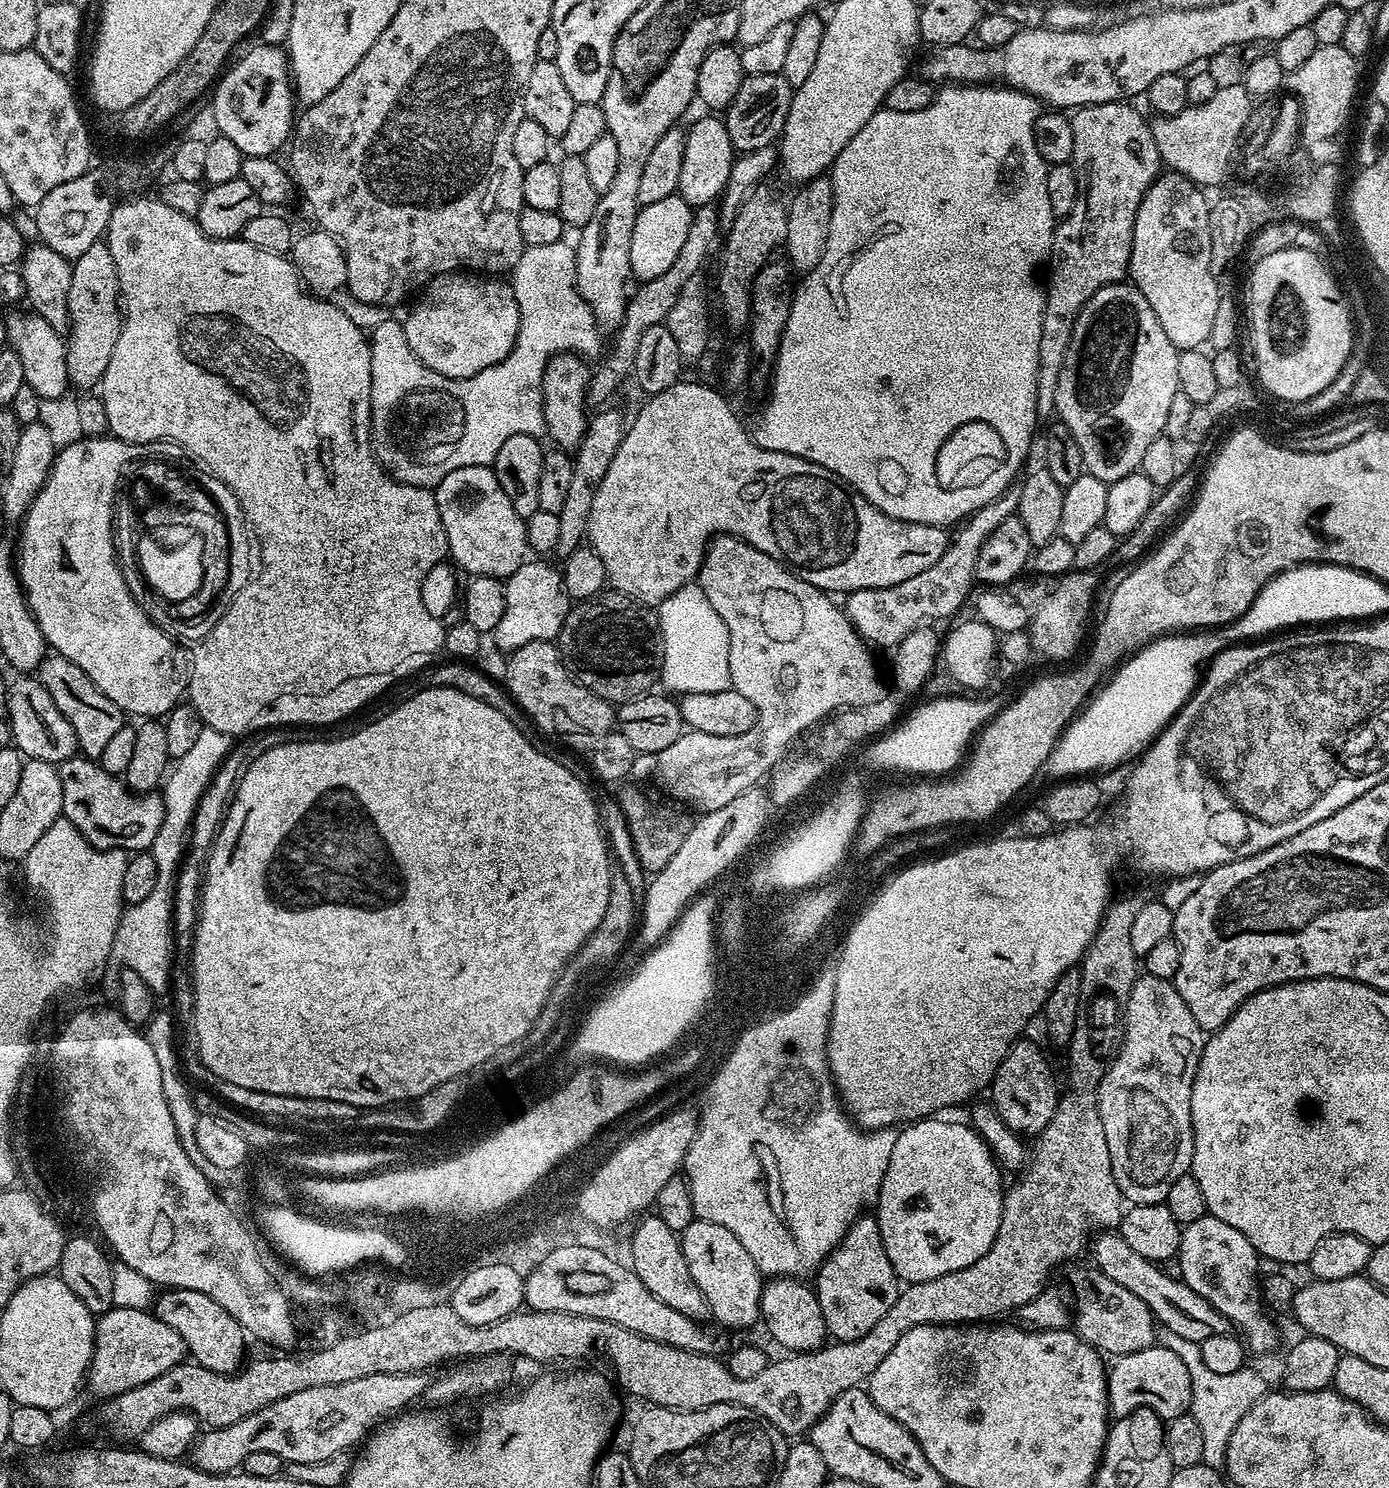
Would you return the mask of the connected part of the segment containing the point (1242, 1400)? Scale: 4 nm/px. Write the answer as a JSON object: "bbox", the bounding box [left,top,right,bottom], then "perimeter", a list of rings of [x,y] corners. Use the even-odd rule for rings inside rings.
{"bbox":[1158,1328,1266,1470],"perimeter":[[[1160,1328],[1158,1332],[1159,1347],[1174,1350],[1186,1370],[1190,1370],[1190,1386],[1192,1387],[1192,1406],[1190,1413],[1203,1435],[1202,1461],[1211,1468],[1220,1470],[1224,1468],[1226,1446],[1230,1442],[1230,1434],[1234,1434],[1234,1426],[1242,1422],[1242,1418],[1266,1394],[1264,1376],[1255,1372],[1252,1366],[1245,1366],[1242,1370],[1234,1370],[1234,1374],[1214,1374],[1208,1369],[1206,1362],[1200,1357],[1200,1345],[1174,1334],[1174,1330]]]}

